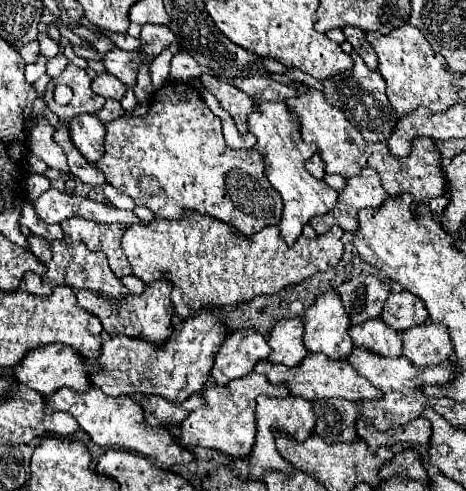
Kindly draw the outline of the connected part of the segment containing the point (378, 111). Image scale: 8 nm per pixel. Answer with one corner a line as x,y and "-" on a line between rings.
352,53
352,61
354,61
354,67
350,71
342,71
342,73
332,75
322,81
324,97
330,105
340,109
350,119
350,123
354,123
354,127
358,127
362,131
366,141
370,141
370,143
386,141
398,123
398,115
396,115
394,107
390,107
390,101
386,97
384,77
378,71
370,71
364,65
362,57
358,57
356,53

